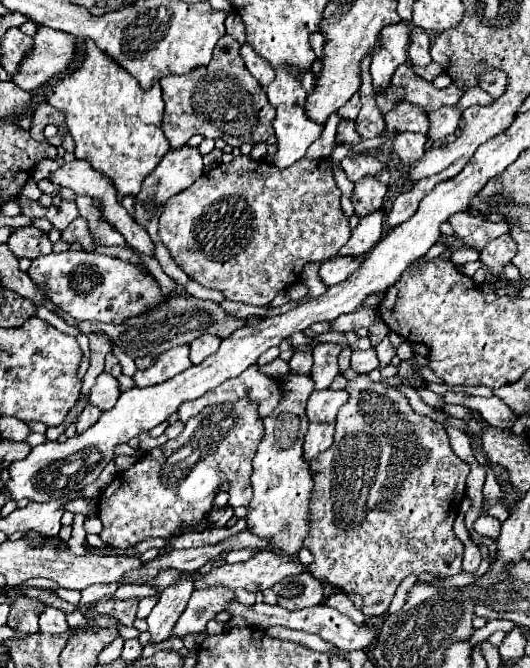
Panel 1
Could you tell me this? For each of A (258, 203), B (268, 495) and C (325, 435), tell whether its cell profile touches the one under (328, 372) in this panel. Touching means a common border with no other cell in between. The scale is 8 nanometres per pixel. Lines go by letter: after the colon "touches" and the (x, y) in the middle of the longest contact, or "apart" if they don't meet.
A: apart
B: touches (311, 381)
C: apart

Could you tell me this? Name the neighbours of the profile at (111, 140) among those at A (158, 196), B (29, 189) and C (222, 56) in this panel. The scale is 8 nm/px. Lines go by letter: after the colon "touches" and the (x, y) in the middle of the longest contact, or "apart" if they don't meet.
A: touches (151, 171)
B: apart
C: touches (163, 114)

